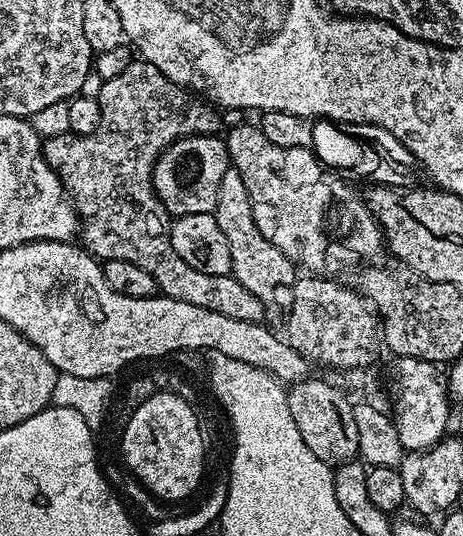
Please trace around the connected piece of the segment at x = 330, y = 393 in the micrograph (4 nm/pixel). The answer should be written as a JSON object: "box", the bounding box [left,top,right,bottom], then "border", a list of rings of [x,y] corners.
{"box":[286,376,359,464],"border":[[[307,376],[286,391],[293,422],[299,429],[298,441],[308,455],[328,464],[350,462],[359,452],[359,420],[356,407],[331,382]]]}

